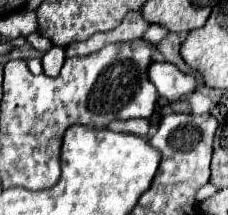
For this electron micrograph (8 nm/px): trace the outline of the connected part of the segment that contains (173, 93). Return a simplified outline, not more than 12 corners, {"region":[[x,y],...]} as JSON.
{"region":[[154,62],[148,78],[158,94],[178,102],[198,84],[170,62]]}

